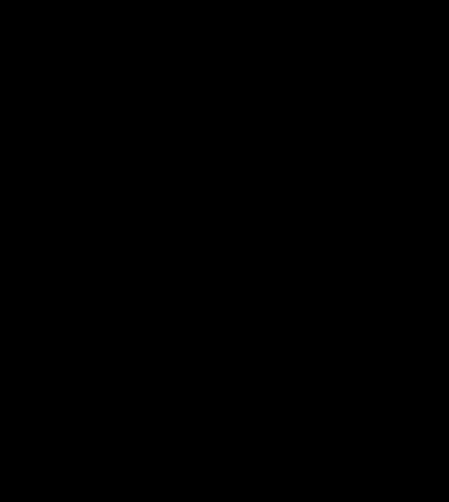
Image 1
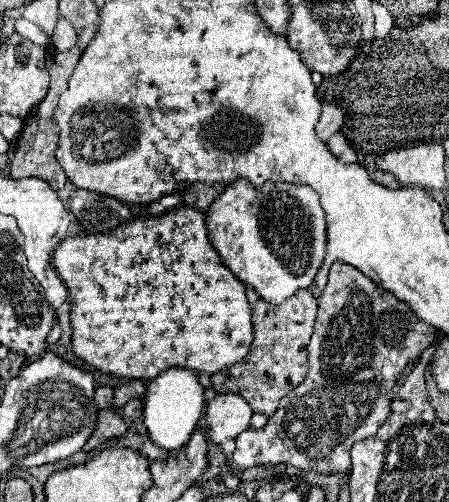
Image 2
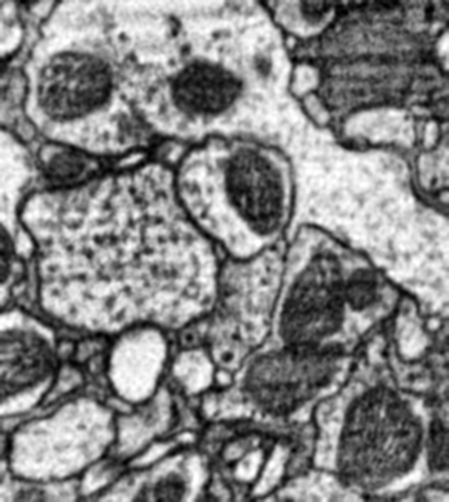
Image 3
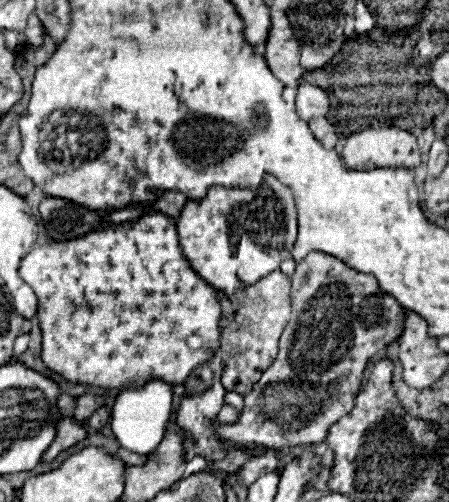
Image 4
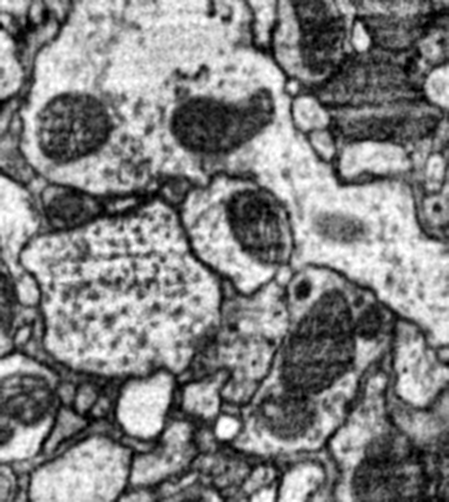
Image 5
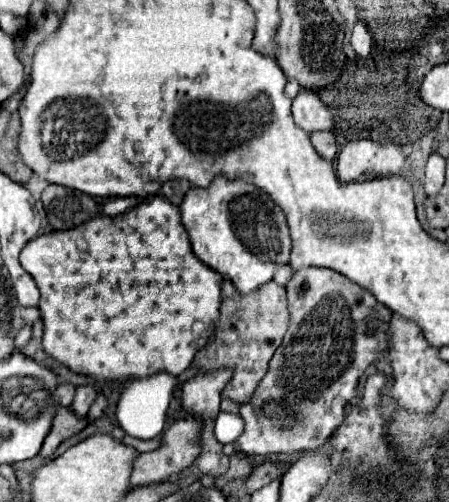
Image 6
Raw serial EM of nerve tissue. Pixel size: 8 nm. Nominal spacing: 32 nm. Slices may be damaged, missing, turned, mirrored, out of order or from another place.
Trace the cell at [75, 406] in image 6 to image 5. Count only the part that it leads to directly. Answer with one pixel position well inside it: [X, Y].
[86, 397]

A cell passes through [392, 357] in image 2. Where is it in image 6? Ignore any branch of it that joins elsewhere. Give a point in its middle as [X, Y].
[337, 330]

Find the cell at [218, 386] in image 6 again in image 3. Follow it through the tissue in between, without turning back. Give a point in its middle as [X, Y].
[194, 369]

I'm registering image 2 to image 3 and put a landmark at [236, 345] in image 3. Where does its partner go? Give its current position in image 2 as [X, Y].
[272, 387]

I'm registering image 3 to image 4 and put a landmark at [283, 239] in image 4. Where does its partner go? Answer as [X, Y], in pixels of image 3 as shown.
[276, 214]

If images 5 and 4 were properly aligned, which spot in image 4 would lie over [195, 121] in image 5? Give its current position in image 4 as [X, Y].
[192, 133]

